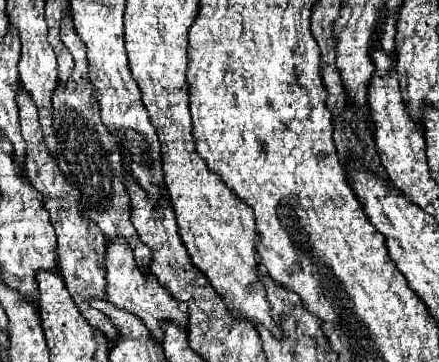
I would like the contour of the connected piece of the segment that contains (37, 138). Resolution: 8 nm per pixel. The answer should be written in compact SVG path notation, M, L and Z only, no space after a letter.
M17 86L19 90L19 122L21 122L21 136L27 142L27 162L25 162L25 174L29 178L29 182L43 194L43 206L51 216L51 226L55 228L57 234L57 252L59 252L59 270L61 276L65 280L65 286L71 294L71 298L75 300L79 312L83 314L83 318L87 318L87 322L95 328L99 328L103 332L103 336L115 344L119 330L115 330L115 324L109 322L109 318L91 308L91 300L105 300L105 250L107 250L107 242L105 236L101 234L101 230L97 230L97 226L93 226L93 222L89 222L89 218L85 218L85 214L79 208L77 202L77 194L73 194L73 188L69 186L67 178L61 174L57 162L51 158L45 142L43 142L43 134L41 134L41 126L37 120L37 108L33 106L33 102L29 102L29 94L25 94L21 90L21 86Z

